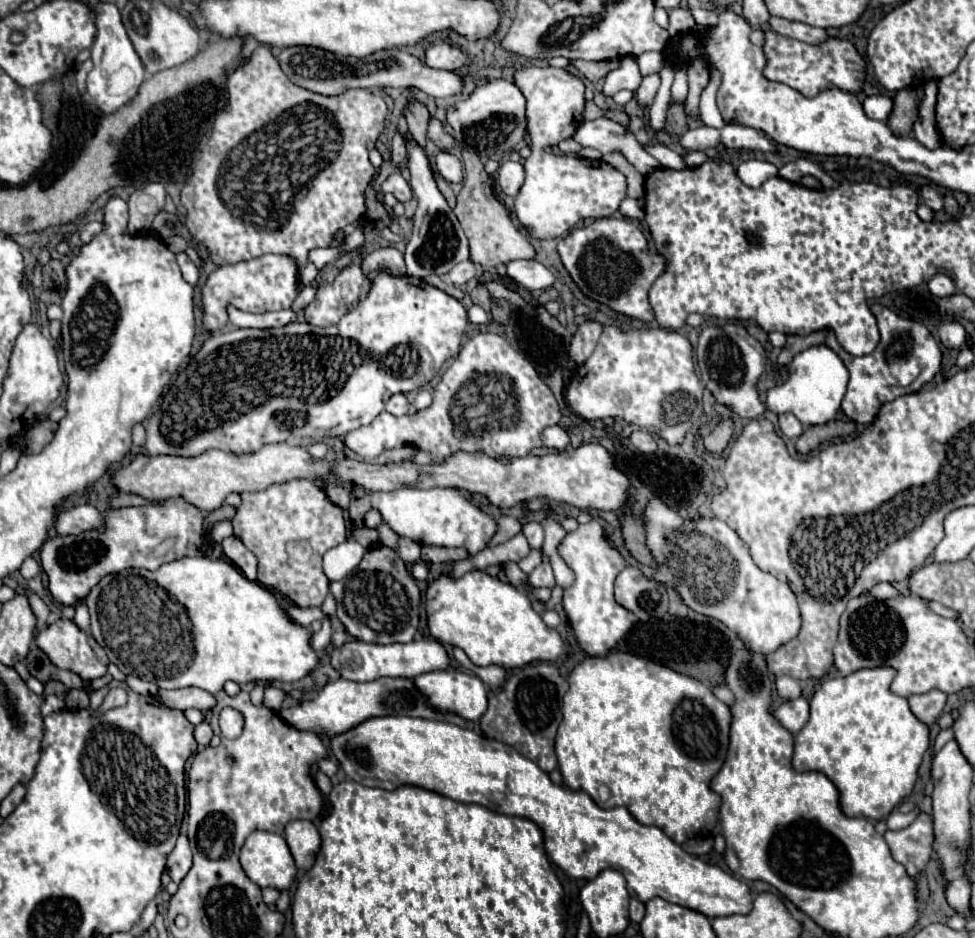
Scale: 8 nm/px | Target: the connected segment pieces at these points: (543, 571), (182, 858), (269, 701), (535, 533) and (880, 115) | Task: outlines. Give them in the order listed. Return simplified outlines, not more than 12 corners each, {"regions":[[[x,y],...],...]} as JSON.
{"regions":[[[540,564],[528,574],[534,588],[554,588],[550,564]],[[180,834],[168,856],[168,874],[180,884],[192,868],[188,838]],[[266,686],[264,706],[280,712],[284,690]],[[524,522],[522,534],[532,549],[540,549],[544,530],[538,522]],[[886,94],[864,100],[864,112],[874,120],[886,120],[894,102]]]}

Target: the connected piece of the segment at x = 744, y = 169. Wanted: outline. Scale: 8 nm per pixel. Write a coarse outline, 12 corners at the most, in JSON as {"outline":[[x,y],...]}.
{"outline":[[766,160],[740,164],[740,180],[756,188],[774,176],[778,168]]}

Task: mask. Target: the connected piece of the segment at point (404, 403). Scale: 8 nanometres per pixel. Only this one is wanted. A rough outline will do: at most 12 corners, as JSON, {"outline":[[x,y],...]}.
{"outline":[[394,394],[386,402],[386,410],[402,416],[410,410],[404,394]]}

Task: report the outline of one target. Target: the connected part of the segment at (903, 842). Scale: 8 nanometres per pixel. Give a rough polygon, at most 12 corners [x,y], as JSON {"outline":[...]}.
{"outline":[[928,814],[902,830],[886,844],[910,876],[926,868],[934,828]]}

